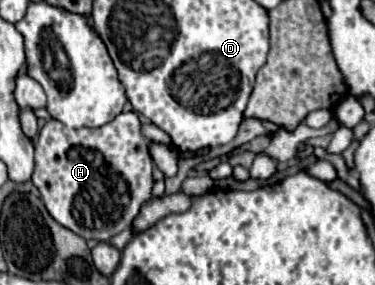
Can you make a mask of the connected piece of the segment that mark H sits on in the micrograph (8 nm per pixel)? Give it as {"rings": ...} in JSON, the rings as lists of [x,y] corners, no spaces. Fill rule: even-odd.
{"rings":[[[134,111],[118,115],[114,123],[108,123],[100,129],[80,129],[68,131],[62,123],[50,119],[44,129],[40,131],[34,149],[36,149],[36,167],[32,175],[32,183],[38,187],[40,197],[50,211],[50,215],[64,225],[66,229],[74,231],[84,239],[98,239],[110,241],[114,235],[124,231],[132,225],[134,217],[138,215],[142,203],[146,203],[152,195],[152,157],[150,157],[150,143],[140,131],[140,121]]]}

